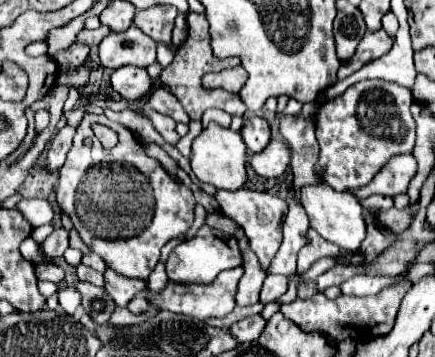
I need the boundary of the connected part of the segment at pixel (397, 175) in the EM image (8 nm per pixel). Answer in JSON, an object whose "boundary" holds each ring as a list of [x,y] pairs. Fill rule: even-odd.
{"boundary":[[[399,154],[395,158],[391,158],[381,170],[379,174],[371,180],[371,184],[363,190],[355,190],[353,194],[361,200],[365,196],[371,194],[385,194],[385,196],[397,196],[401,192],[407,192],[409,180],[415,174],[415,158],[413,154]]]}

